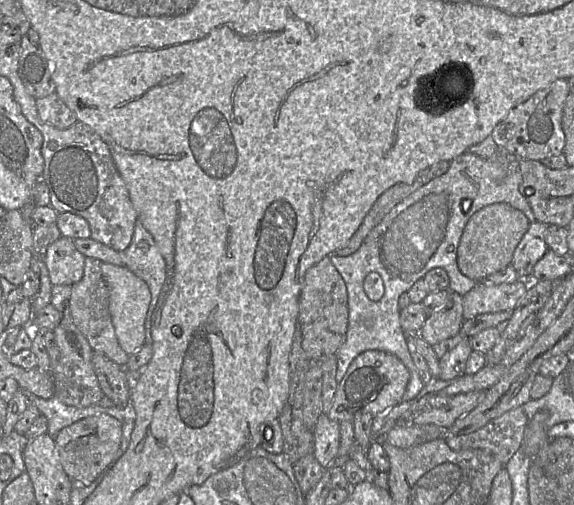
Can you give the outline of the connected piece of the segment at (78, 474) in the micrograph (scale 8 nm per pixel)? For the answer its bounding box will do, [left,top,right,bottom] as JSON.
[54,413,121,486]

